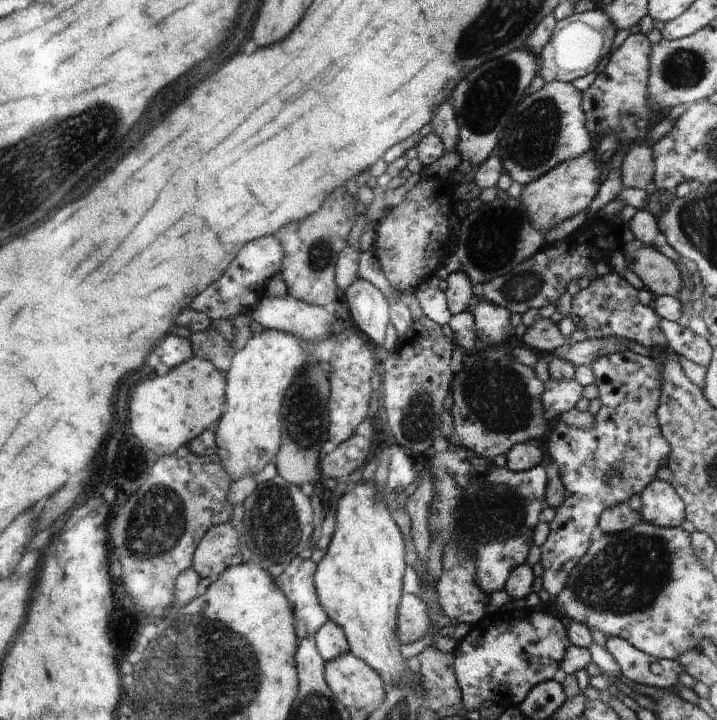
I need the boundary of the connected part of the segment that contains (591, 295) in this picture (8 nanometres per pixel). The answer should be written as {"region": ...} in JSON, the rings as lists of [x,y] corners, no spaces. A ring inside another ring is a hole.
{"region":[[[609,272],[601,278],[593,278],[585,290],[573,296],[571,320],[577,330],[585,332],[587,340],[595,340],[597,336],[617,336],[619,340],[637,342],[655,350],[663,350],[663,346],[667,346],[665,336],[659,332],[661,318],[653,312],[651,306],[641,306],[637,302],[637,290],[633,290],[625,282],[625,278],[615,272]]]}

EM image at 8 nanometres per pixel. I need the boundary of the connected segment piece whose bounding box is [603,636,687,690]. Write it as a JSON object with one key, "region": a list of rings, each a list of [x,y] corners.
{"region":[[[605,638],[603,648],[613,656],[621,668],[621,676],[637,684],[647,684],[653,688],[673,688],[679,684],[679,676],[687,674],[679,660],[659,660],[629,644],[623,638]]]}

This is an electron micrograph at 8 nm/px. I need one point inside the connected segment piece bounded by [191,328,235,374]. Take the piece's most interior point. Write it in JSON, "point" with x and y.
{"point":[210,345]}

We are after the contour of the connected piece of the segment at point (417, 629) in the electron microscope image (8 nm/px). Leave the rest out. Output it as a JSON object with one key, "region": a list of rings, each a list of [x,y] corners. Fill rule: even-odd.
{"region":[[[407,594],[403,596],[401,604],[401,624],[399,634],[403,644],[413,644],[425,636],[429,630],[429,606],[421,596]]]}

